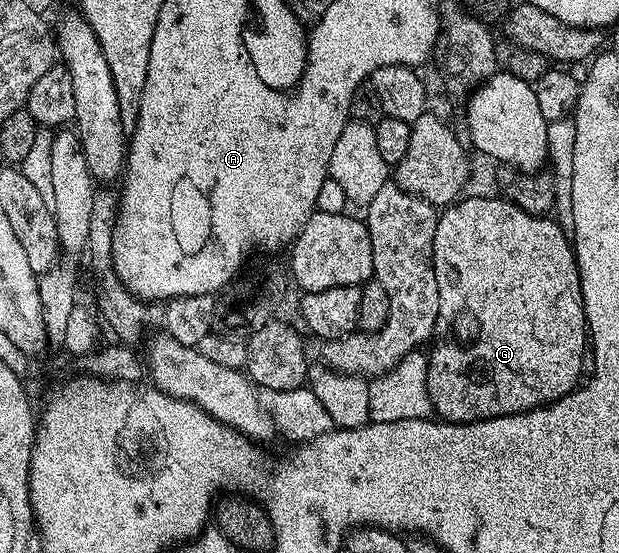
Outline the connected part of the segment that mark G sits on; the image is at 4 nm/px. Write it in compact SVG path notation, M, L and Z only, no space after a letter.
M487 195L467 198L460 198L442 208L437 221L437 233L433 237L433 265L437 277L439 312L435 322L433 342L430 344L431 351L429 350L427 355L427 384L434 414L448 423L475 423L478 419L521 415L534 407L546 407L548 403L565 397L570 391L580 386L579 374L583 371L583 354L586 356L589 351L587 318L583 308L579 266L575 260L575 248L568 232L564 231L554 218L525 213L505 198L490 199Z

